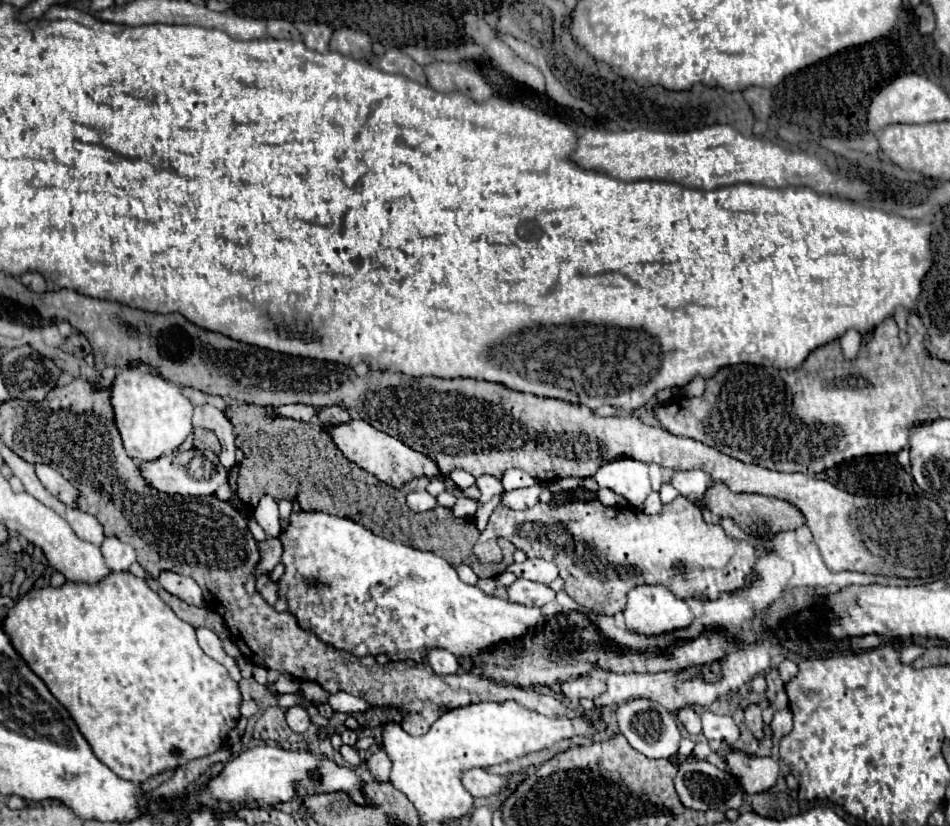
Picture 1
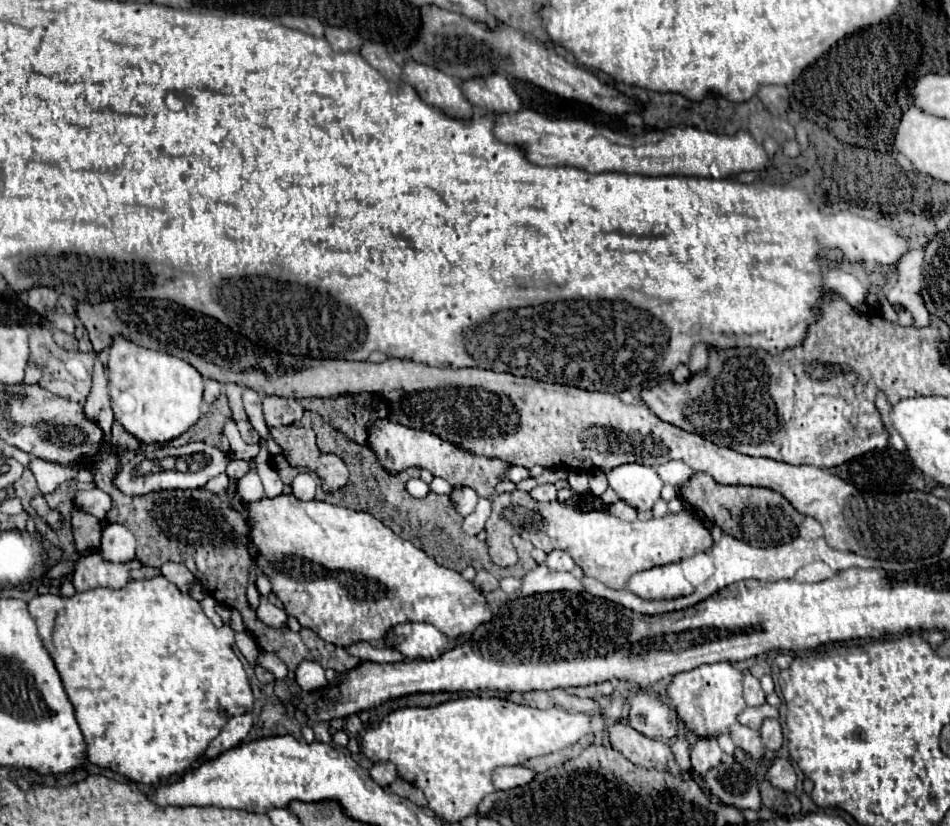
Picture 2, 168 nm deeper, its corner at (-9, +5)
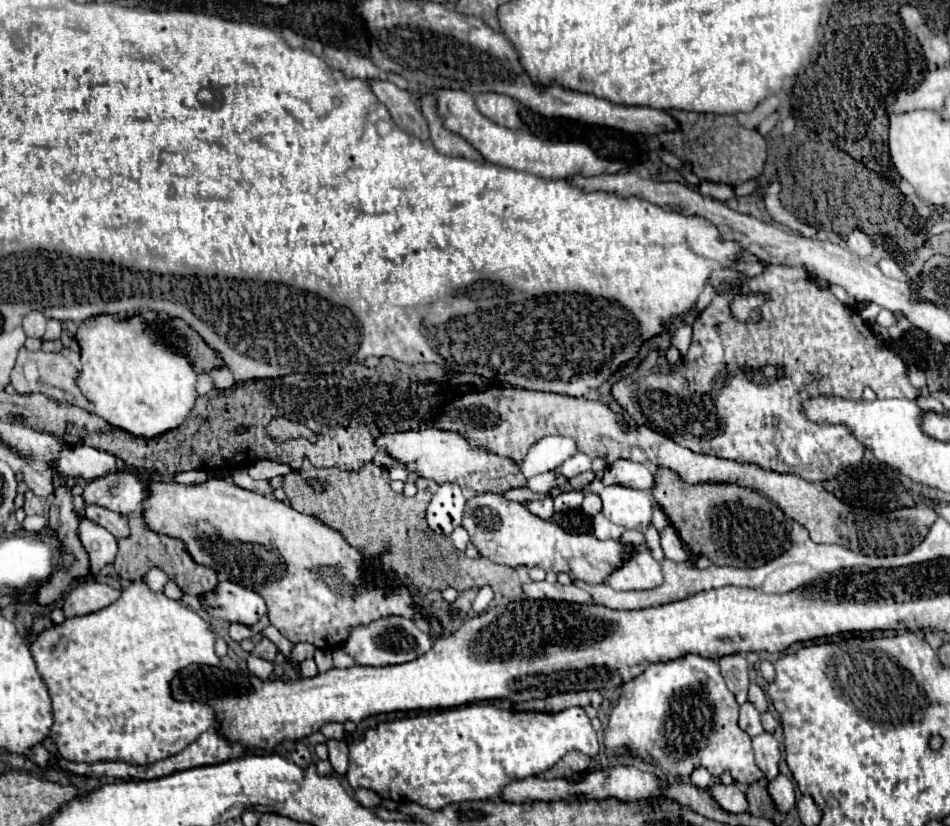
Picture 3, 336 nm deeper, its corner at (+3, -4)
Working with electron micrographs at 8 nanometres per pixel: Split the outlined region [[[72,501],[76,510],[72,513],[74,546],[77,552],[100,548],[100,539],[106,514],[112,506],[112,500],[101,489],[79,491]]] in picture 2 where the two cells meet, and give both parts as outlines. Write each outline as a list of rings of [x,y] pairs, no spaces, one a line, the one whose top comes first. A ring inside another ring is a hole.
[[[98,488],[85,489],[85,491],[79,491],[74,498],[72,501],[76,508],[94,515],[99,522],[105,523],[106,514],[112,506],[112,500],[107,493]]]
[[[76,508],[72,513],[72,528],[74,530],[74,546],[77,552],[86,552],[89,549],[100,548],[100,539],[103,523],[94,515]]]

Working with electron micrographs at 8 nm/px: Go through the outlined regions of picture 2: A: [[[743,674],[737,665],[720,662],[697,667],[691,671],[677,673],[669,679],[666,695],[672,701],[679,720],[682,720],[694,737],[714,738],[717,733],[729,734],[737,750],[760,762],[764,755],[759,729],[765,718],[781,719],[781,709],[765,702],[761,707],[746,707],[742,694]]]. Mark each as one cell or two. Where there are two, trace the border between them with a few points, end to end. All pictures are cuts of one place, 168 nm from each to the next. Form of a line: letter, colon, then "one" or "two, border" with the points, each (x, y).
A: two, border (746, 708), (736, 719), (745, 726), (758, 730)

